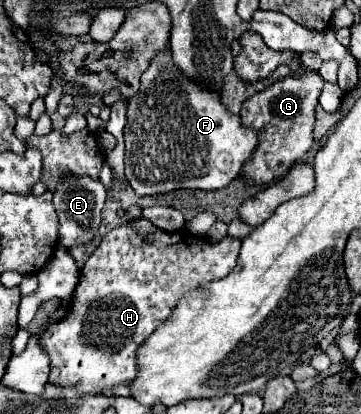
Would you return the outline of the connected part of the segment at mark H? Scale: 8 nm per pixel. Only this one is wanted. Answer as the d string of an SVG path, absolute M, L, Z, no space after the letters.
M130 225L112 229L80 271L80 283L64 319L40 337L50 357L48 383L72 387L80 395L114 397L114 387L130 385L138 375L138 347L168 321L188 291L226 277L236 265L240 245L236 237L208 243L188 229L184 239L182 231L138 233Z

